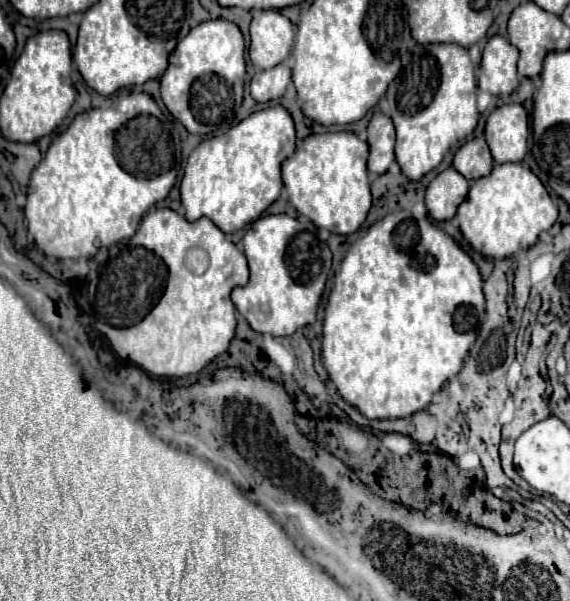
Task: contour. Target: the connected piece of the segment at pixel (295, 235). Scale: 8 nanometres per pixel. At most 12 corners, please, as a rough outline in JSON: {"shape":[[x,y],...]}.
{"shape":[[287,215],[245,233],[251,279],[231,299],[257,333],[315,321],[331,261]]}

